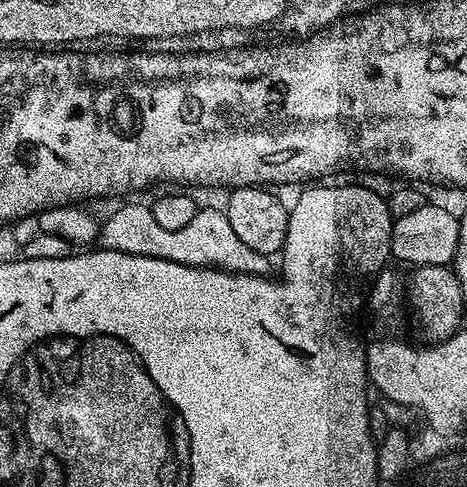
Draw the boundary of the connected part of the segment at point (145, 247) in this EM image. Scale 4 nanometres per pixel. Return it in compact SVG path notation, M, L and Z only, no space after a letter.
M128 204L101 223L98 242L105 250L170 260L183 266L207 266L213 270L227 270L230 274L251 276L264 276L269 273L269 259L238 240L238 235L235 234L234 228L230 228L230 220L223 209L197 209L194 220L190 220L186 228L172 230L158 223L149 205Z

